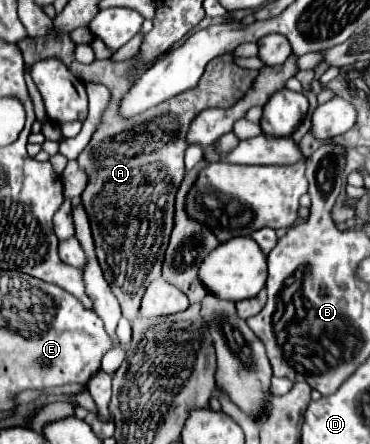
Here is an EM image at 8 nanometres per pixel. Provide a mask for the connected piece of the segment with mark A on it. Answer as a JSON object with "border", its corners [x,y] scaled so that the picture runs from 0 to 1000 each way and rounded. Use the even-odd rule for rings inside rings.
{"border":[[[151,65],[119,83],[59,88],[49,106],[65,119],[65,137],[81,146],[151,124],[200,169],[211,169],[211,178],[276,187],[297,200],[297,232],[276,255],[243,322],[211,354],[216,376],[238,390],[222,462],[249,507],[259,574],[281,624],[324,678],[330,709],[346,723],[362,723],[395,646],[438,615],[438,583],[454,556],[459,516],[470,507],[470,439],[497,399],[503,295],[541,250],[562,241],[622,245],[638,227],[649,227],[692,182],[697,160],[643,151],[627,124],[611,119],[557,146],[557,160],[524,200],[459,218],[384,259],[330,268],[319,259],[319,232],[330,214],[368,187],[362,178],[346,178],[357,133],[330,142],[303,142],[286,133],[222,146],[200,133],[205,101],[195,97],[189,79]],[[362,484],[373,484],[373,493],[362,493]]]}

